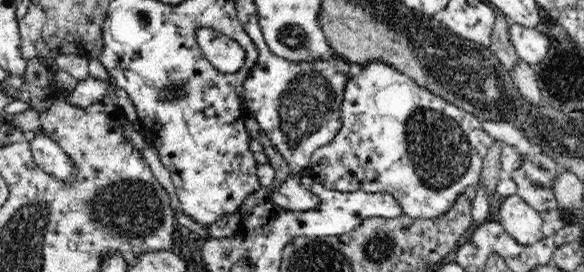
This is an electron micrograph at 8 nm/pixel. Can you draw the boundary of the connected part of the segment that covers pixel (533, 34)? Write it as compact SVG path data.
M519 24L508 25L511 43L521 60L530 65L537 64L547 55L549 41L537 28L526 28Z

